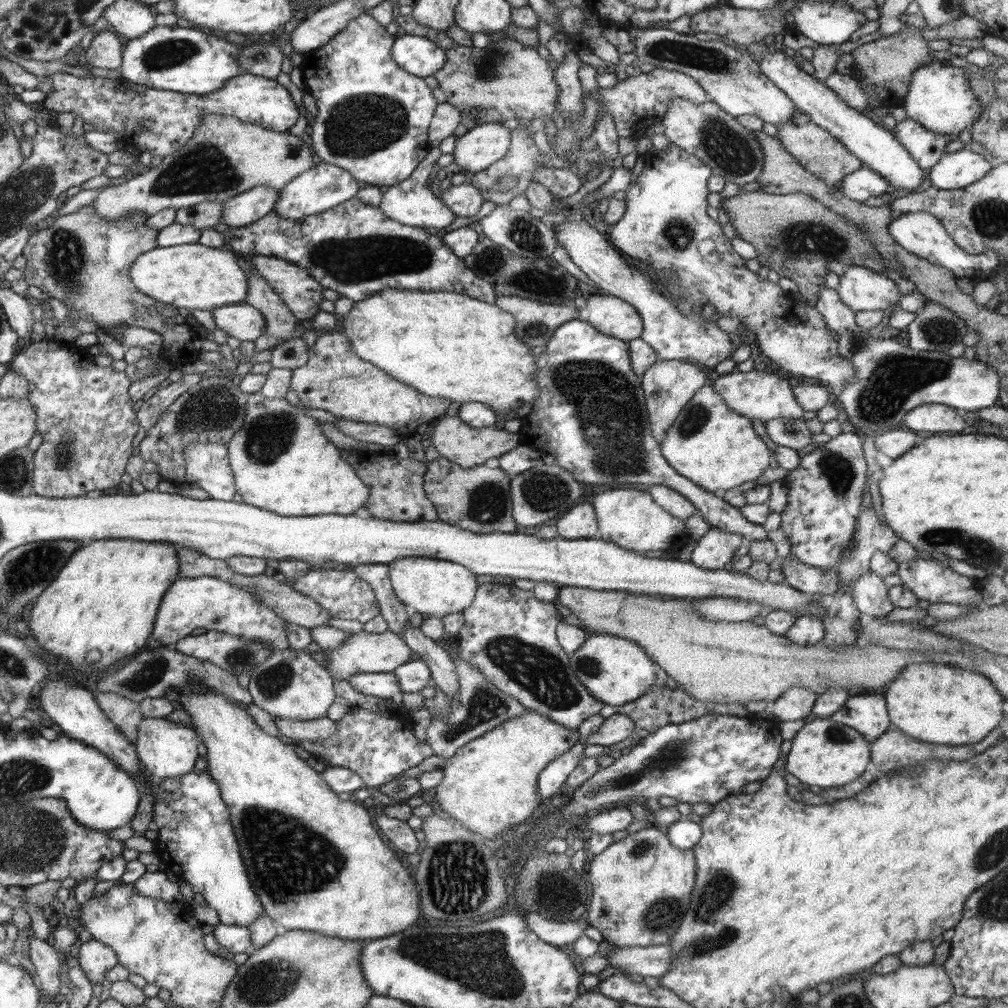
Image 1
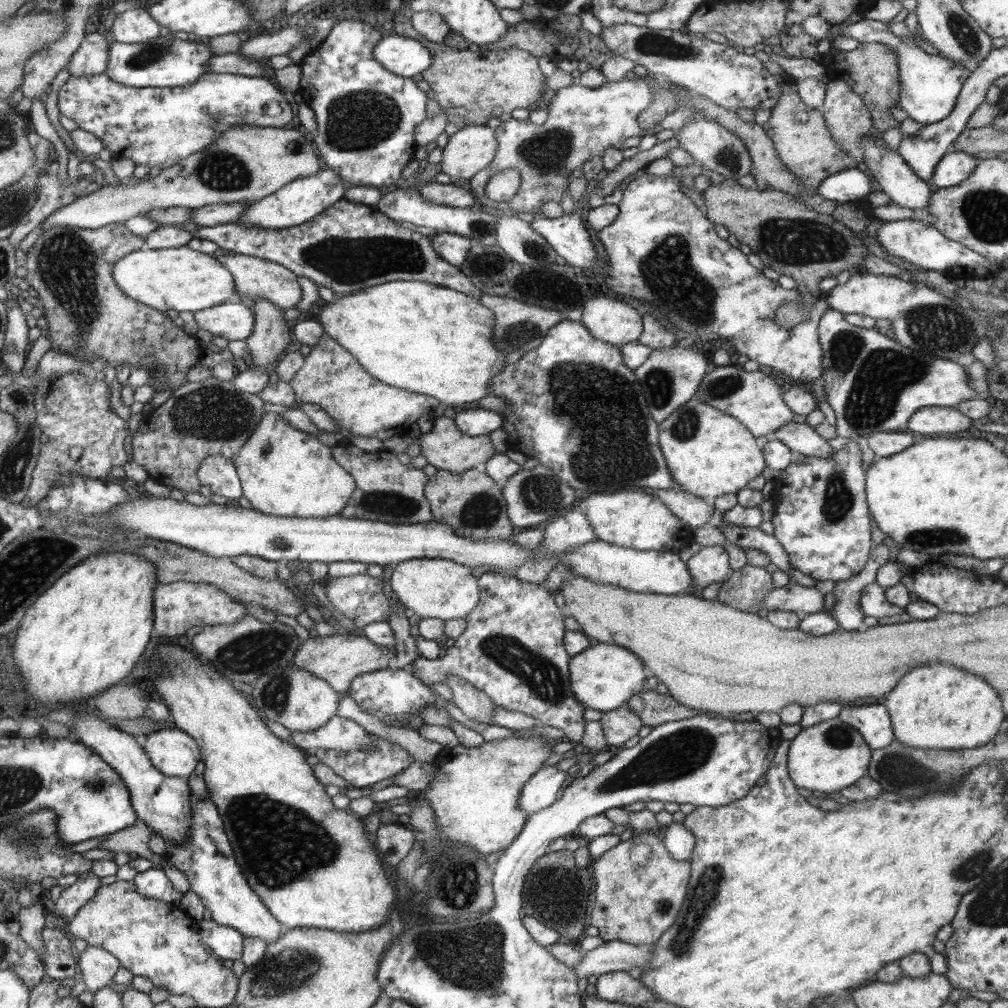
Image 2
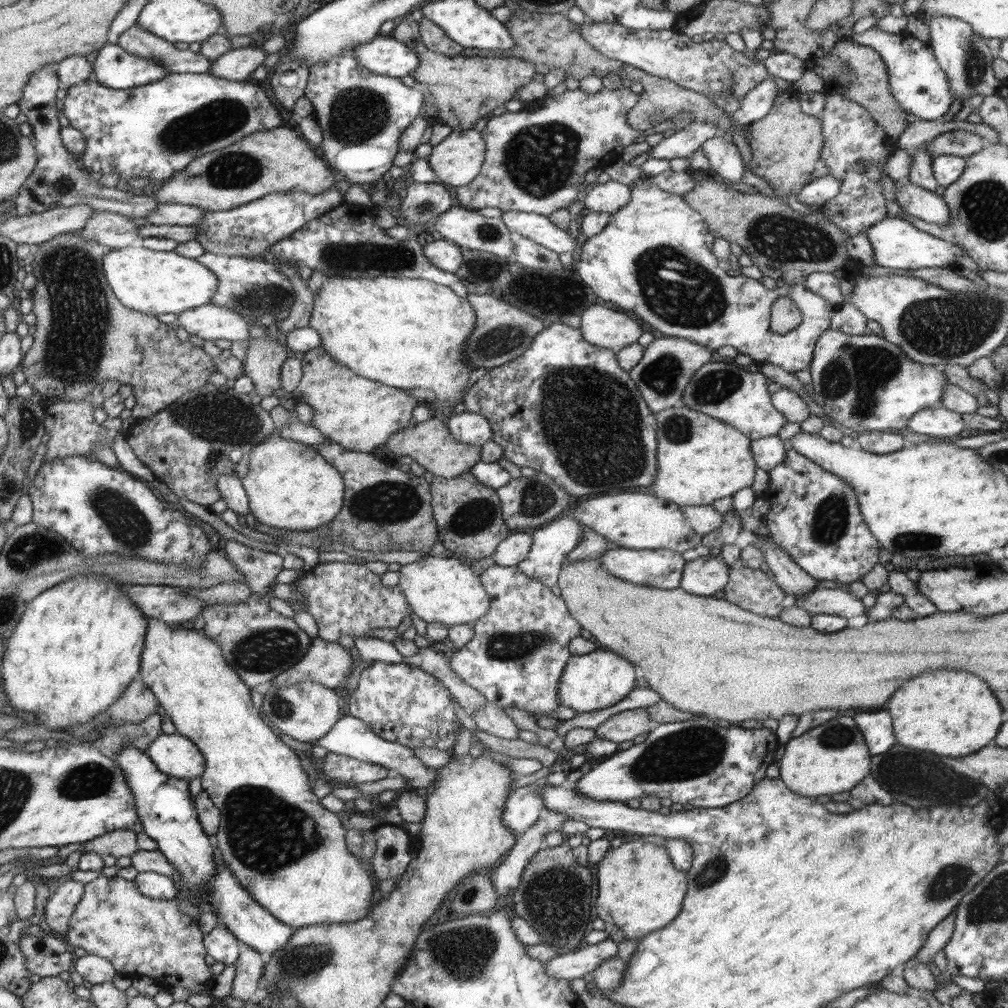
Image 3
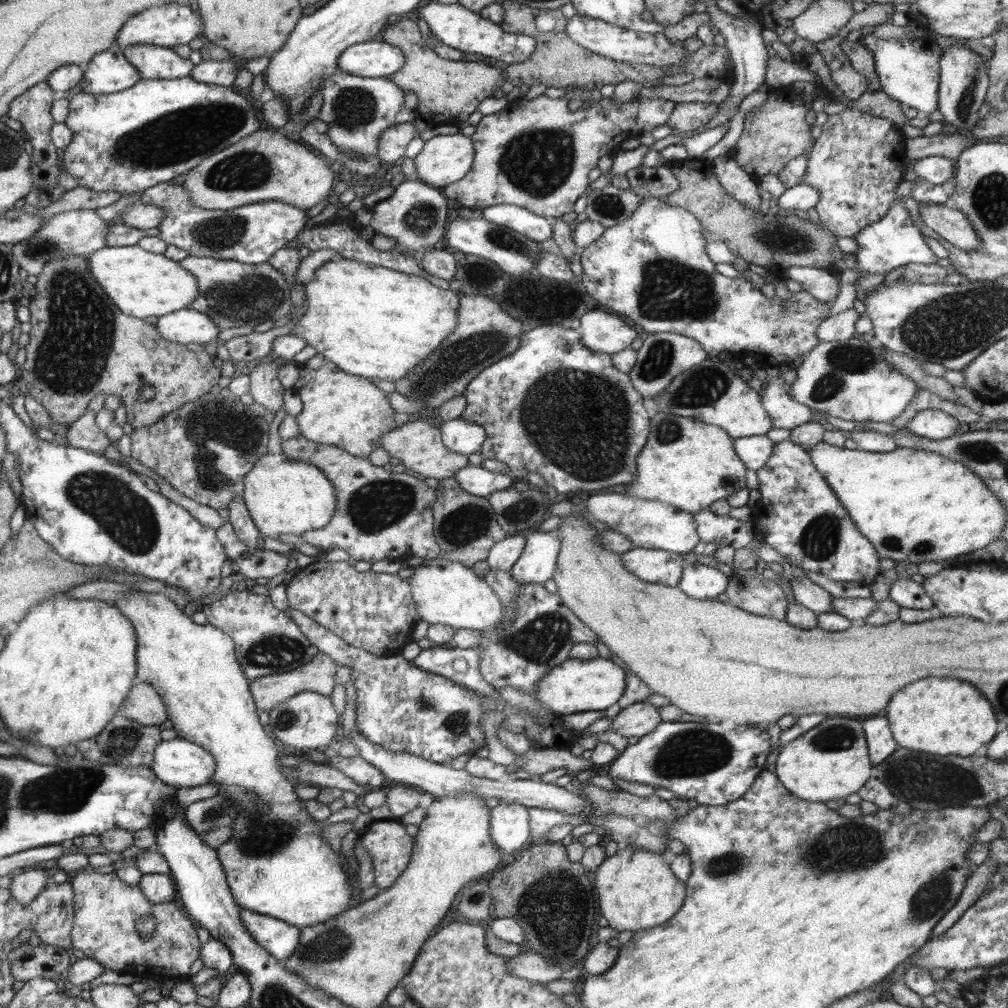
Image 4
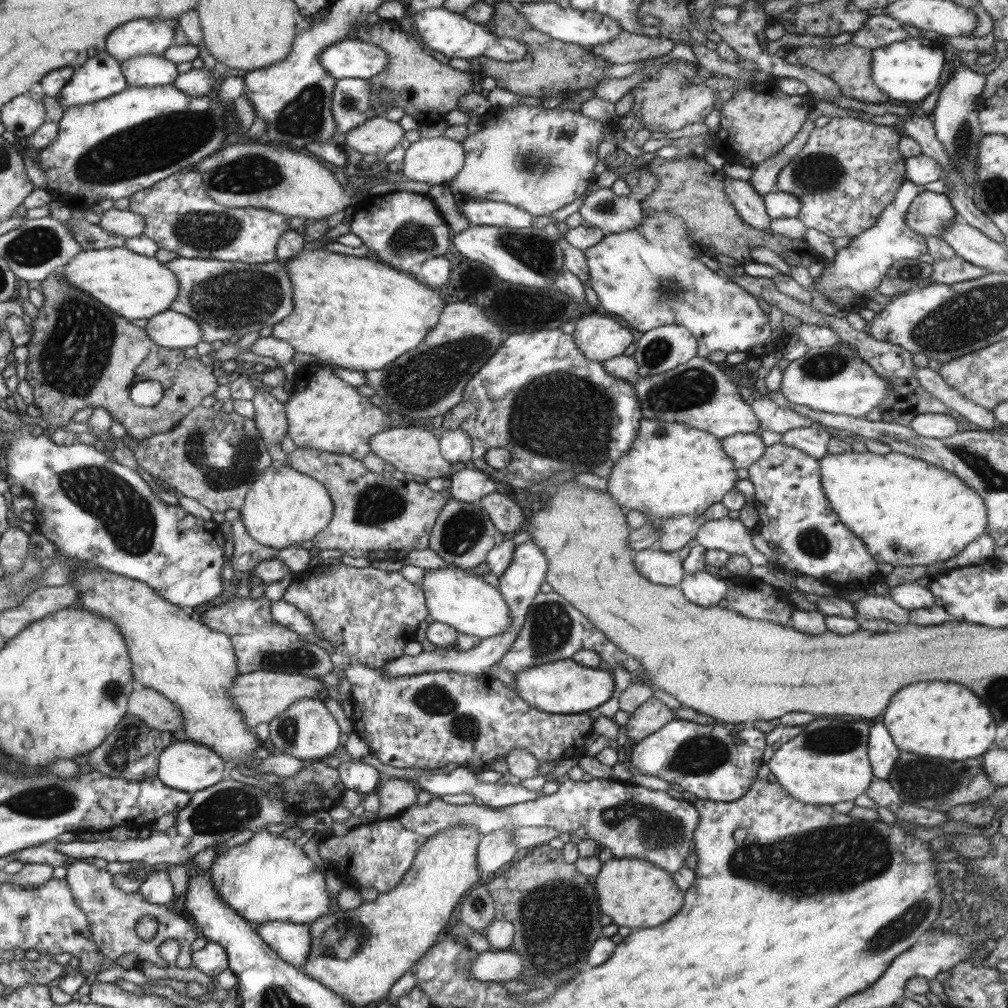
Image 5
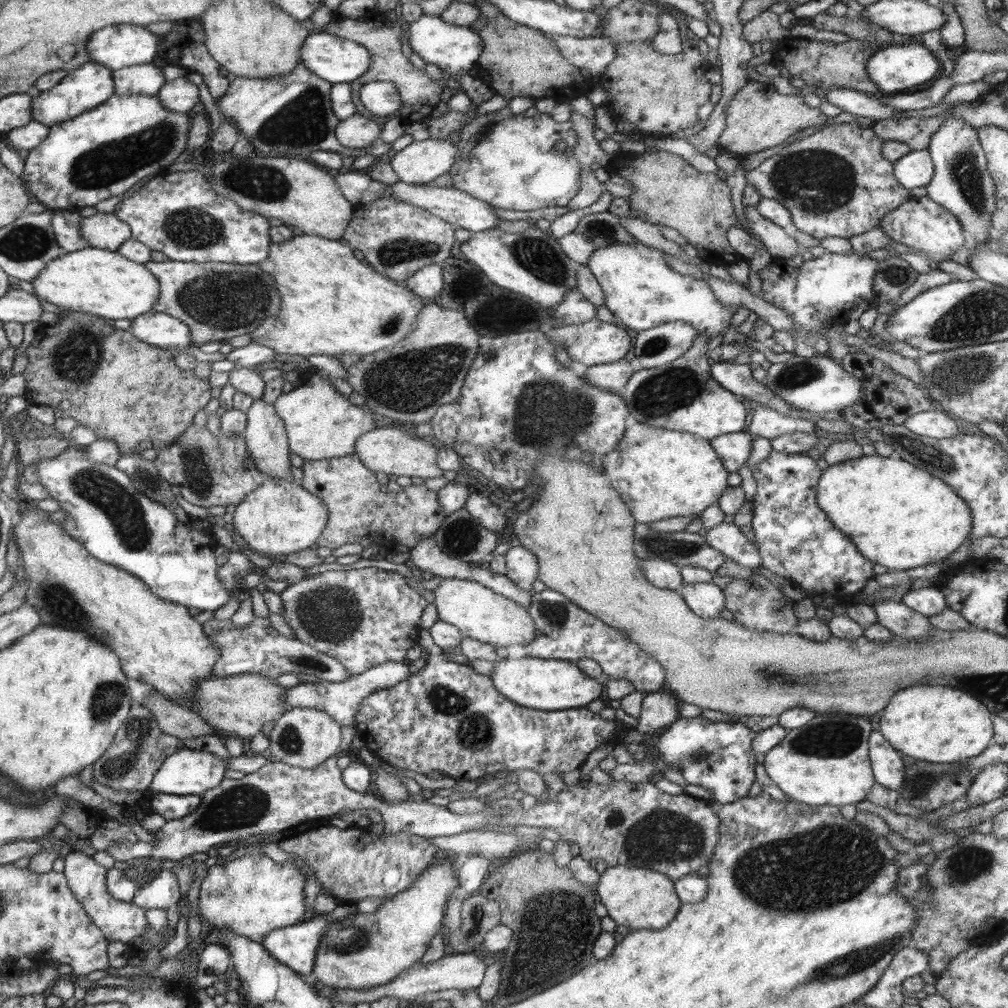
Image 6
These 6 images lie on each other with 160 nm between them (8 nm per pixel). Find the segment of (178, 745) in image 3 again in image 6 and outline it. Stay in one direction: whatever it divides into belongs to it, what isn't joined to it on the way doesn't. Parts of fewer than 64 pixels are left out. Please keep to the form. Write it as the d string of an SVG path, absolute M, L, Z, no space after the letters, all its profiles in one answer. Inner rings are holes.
M182 748L165 759L147 792L163 792L164 794L177 794L178 796L202 795L207 790L216 788L224 780L224 770L226 770L226 762L218 756L214 756L214 753L203 749Z

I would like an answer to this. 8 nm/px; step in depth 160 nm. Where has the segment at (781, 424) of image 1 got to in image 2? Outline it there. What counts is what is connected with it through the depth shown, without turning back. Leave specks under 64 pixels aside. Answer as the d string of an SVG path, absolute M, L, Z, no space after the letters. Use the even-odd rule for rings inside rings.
M790 421L774 432L772 438L783 442L795 455L828 458L835 452L827 439L818 434L807 422L801 424Z

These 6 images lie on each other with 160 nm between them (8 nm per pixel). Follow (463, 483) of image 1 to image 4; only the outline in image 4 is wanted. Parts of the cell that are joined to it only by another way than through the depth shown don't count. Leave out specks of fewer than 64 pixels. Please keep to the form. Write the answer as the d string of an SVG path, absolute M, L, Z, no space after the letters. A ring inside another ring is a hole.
M454 477L442 479L439 483L433 510L436 515L436 539L441 547L440 558L472 568L476 562L487 560L490 548L504 540L507 532L497 522L497 513L488 498L462 490Z

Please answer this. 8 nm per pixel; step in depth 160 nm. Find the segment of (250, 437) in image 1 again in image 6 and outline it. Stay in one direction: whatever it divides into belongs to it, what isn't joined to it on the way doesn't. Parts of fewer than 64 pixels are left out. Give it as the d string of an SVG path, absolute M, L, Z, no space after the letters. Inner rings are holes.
M268 476L265 481L241 503L236 506L235 513L232 513L232 522L236 532L244 538L246 544L256 550L258 554L264 556L276 556L276 554L294 554L300 550L310 548L312 544L316 544L316 540L320 540L321 534L325 530L325 526L329 522L329 508L317 494L306 490L301 484L295 483L294 480L284 480L283 478L274 478Z

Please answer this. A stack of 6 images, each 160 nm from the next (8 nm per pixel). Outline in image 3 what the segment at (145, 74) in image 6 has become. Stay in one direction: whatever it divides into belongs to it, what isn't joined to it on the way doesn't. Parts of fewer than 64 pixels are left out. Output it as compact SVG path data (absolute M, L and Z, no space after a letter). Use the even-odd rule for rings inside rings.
M138 22L119 36L118 44L130 54L153 60L174 74L204 74L209 72L210 65L213 64L203 54L192 50L182 52L171 42L166 42L138 26Z

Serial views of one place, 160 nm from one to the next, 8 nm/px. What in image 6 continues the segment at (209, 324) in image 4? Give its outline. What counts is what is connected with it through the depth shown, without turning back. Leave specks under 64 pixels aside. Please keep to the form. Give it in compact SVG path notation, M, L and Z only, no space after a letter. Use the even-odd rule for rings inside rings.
M150 311L133 318L130 330L138 340L162 349L182 350L192 345L189 326L163 312Z

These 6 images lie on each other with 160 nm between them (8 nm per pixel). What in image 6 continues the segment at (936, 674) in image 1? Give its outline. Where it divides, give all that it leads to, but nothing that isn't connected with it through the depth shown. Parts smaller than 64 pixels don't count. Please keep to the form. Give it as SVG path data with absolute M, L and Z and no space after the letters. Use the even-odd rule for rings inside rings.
M912 686L894 694L882 712L878 731L890 746L915 760L946 762L946 765L962 763L980 756L994 743L990 710L978 698L956 688Z

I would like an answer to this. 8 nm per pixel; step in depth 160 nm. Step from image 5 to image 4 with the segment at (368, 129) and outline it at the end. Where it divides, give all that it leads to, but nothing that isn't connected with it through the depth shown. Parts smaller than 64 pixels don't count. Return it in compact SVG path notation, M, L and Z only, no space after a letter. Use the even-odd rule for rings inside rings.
M413 122L388 126L381 132L381 136L377 140L375 155L390 167L399 160L398 158L404 158L406 146L412 138L416 137L418 137L418 133L416 133Z

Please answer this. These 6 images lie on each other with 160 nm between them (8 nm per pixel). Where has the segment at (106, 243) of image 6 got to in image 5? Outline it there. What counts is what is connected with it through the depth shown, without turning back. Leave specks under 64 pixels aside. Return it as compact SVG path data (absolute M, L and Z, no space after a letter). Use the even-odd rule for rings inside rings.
M114 207L100 216L98 222L100 228L118 237L128 239L134 236L143 235L144 219L142 216L130 213L129 210L119 210Z

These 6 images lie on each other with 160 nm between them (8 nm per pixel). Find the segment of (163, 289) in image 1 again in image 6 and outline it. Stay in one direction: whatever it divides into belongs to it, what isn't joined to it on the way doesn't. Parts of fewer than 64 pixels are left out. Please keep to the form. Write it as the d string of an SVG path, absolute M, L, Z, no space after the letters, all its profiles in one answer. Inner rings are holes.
M93 247L77 252L64 253L56 260L48 262L46 268L40 271L38 278L32 281L34 296L44 299L54 306L93 314L109 320L132 320L141 314L153 311L154 304L158 304L161 288L158 279L141 263L134 263L117 251L96 249Z

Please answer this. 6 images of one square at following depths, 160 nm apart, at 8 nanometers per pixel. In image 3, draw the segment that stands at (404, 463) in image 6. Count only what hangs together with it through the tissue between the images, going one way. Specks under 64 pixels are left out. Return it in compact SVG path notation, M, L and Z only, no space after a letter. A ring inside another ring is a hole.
M438 415L416 423L414 426L398 430L385 442L385 445L390 452L395 454L396 459L401 456L410 456L420 466L424 466L426 471L431 472L434 477L454 478L460 476L462 473L468 473L477 462L481 461L481 446L458 442L449 431L447 423L440 420Z

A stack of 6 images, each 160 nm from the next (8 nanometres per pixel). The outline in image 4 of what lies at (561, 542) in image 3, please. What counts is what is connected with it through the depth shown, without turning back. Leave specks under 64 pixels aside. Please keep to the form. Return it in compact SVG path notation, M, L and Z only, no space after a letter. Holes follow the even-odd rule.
M557 529L545 533L538 530L528 533L525 537L520 558L513 564L509 573L513 575L516 583L542 584L551 578L556 570L559 553L559 532Z

